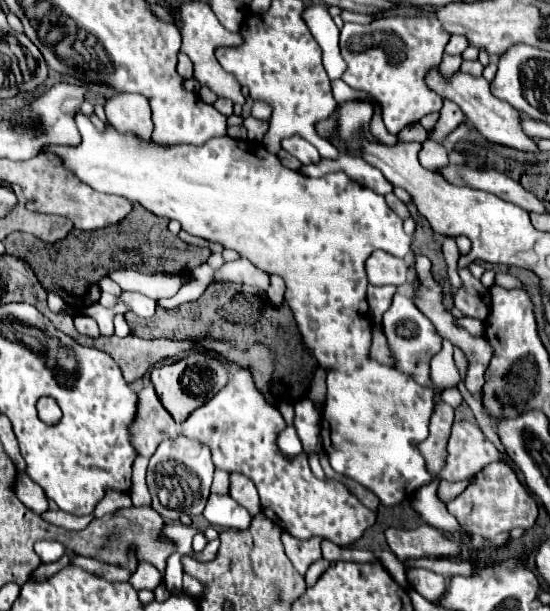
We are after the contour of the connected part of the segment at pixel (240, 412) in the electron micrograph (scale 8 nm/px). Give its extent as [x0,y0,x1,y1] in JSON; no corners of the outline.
[182,365,376,543]

